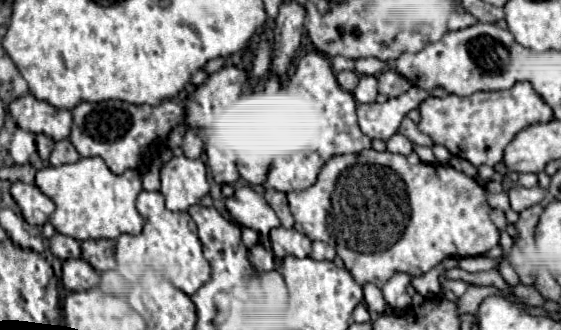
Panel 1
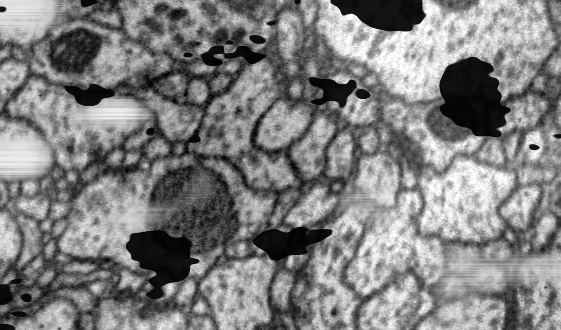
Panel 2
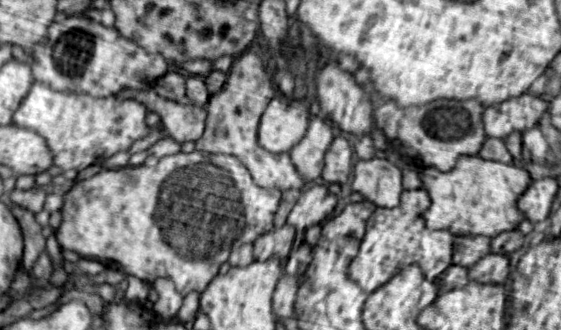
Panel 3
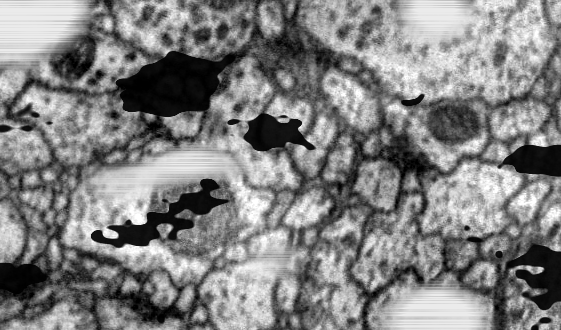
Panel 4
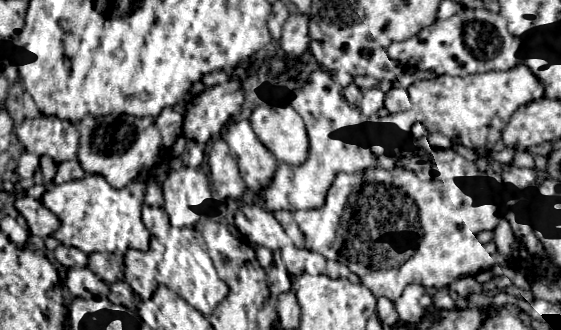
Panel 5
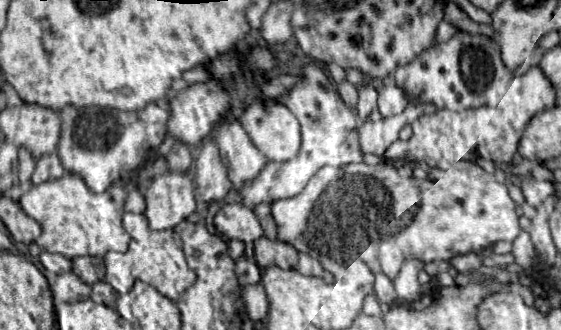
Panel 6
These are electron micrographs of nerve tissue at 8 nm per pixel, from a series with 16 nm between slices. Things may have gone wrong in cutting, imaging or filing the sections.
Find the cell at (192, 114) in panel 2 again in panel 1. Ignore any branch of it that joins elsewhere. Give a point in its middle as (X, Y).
(379, 121)

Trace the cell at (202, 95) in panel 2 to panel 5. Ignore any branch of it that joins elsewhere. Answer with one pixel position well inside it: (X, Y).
(374, 96)

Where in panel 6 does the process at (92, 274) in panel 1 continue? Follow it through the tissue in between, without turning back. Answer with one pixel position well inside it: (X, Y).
(70, 288)

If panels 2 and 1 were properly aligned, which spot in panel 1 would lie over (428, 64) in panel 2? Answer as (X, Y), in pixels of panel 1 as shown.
(138, 62)

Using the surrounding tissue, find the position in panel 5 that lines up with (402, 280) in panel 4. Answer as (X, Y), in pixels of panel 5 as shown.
(172, 297)

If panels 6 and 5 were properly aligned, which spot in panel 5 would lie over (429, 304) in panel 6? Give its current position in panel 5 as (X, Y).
(429, 325)

